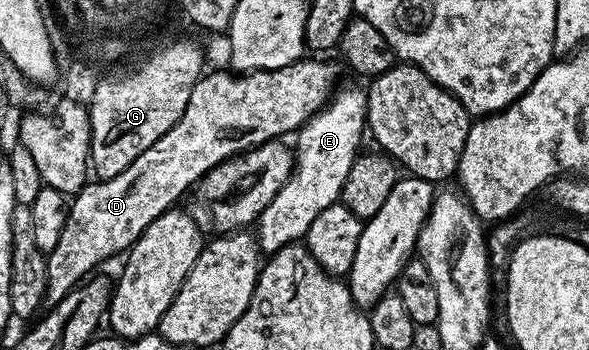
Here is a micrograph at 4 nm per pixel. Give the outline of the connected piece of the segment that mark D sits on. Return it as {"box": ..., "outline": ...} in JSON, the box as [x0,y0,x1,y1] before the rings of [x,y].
{"box":[46,59,337,306],"outline":[[[301,59],[286,67],[277,69],[259,69],[253,73],[227,71],[228,73],[205,72],[200,80],[194,83],[190,91],[190,99],[186,103],[186,111],[126,171],[113,177],[93,180],[71,198],[68,207],[66,227],[62,227],[62,236],[58,239],[58,247],[46,254],[48,259],[48,296],[49,306],[56,305],[71,289],[76,288],[93,272],[95,265],[111,259],[115,253],[123,254],[131,249],[140,238],[142,231],[158,219],[166,210],[173,208],[176,201],[195,181],[199,182],[214,166],[221,165],[229,157],[235,157],[265,141],[283,138],[283,133],[295,134],[315,113],[327,106],[337,92],[336,69],[328,59]]]}

